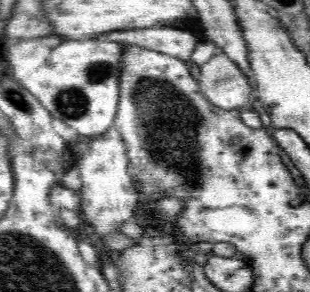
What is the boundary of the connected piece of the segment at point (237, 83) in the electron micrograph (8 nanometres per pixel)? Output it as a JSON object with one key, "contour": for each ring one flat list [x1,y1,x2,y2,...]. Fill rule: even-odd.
{"contour":[[218,54,199,67,200,90,213,105,224,110,241,110,249,106,254,85,228,56]]}

